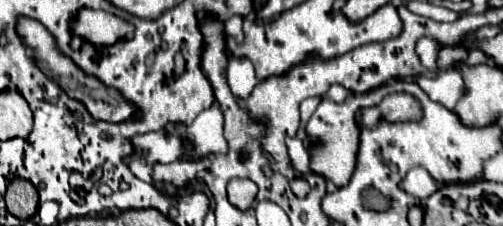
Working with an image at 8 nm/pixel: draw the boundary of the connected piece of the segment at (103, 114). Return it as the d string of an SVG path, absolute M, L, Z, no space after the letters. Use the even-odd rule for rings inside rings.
M20 17L18 21L18 33L20 37L26 41L26 45L34 51L34 57L38 61L38 67L48 75L52 77L70 97L76 97L78 101L82 101L90 115L94 119L102 119L102 121L114 121L114 123L120 123L120 121L126 121L128 117L132 117L134 113L134 105L128 105L128 101L124 101L124 97L120 99L120 103L108 103L110 101L110 89L106 89L96 77L86 77L66 55L62 55L58 49L56 49L56 43L54 43L54 37L48 33L48 29L34 21L34 19L26 19L26 17ZM104 95L108 95L104 101Z

